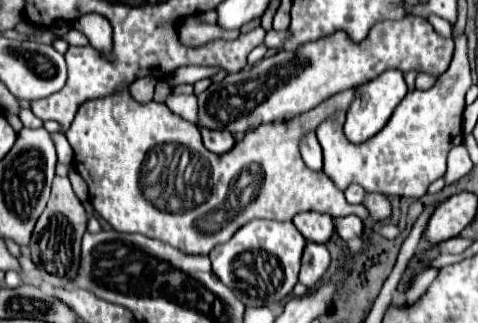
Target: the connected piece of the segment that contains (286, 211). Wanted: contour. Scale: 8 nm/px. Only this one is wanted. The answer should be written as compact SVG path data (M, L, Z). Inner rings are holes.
M129 85L119 87L119 91L109 97L83 103L65 135L75 151L75 171L87 183L95 211L115 231L143 233L151 239L169 243L187 255L209 255L215 245L229 241L235 231L251 219L291 221L297 213L317 211L327 213L333 219L355 213L363 223L367 223L367 207L347 203L345 195L339 193L331 179L327 179L323 171L311 171L299 153L301 139L331 115L347 111L357 89L359 87L351 87L335 93L315 109L289 121L267 123L259 125L255 131L247 131L245 139L227 155L207 151L201 141L199 127L175 115L165 103L135 101L129 93ZM251 163L263 173L261 189L255 201L251 201L251 207L239 211L237 199L235 215L235 201L229 201L231 197L227 195ZM267 191L269 207L257 203L257 199ZM219 211L227 217L223 227L199 227L199 219Z

